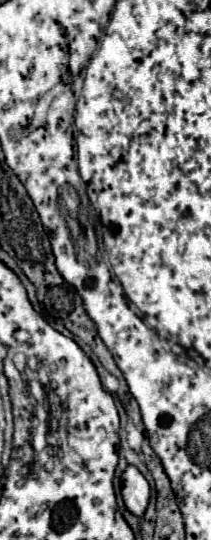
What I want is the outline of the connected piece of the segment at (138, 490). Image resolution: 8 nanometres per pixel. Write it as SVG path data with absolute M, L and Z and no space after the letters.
M128 465L122 473L122 499L130 513L138 517L144 515L150 499L150 485L134 465Z

